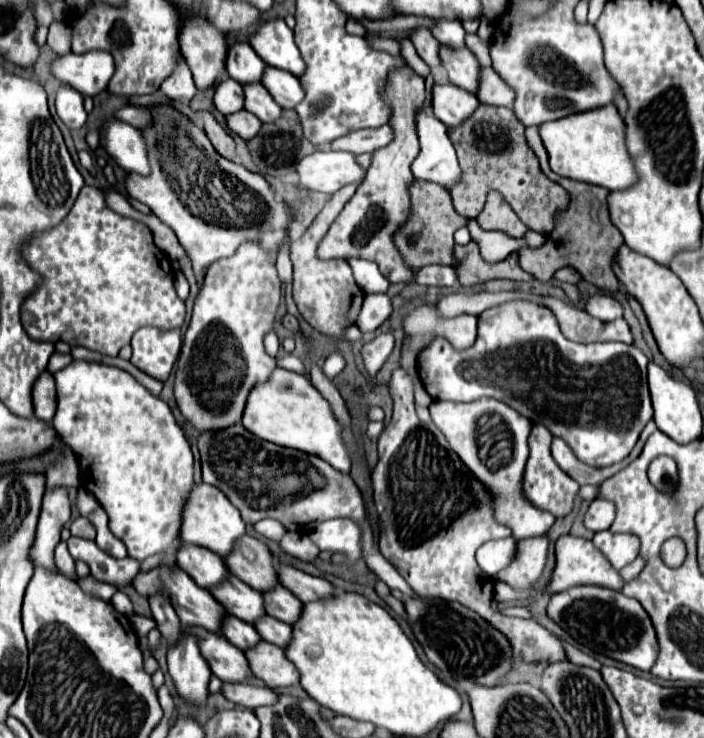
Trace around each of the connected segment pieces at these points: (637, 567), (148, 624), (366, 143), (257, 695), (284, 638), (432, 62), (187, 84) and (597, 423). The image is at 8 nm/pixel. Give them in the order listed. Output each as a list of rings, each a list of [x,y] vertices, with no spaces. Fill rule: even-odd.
[[[634,559],[630,565],[626,565],[624,569],[620,569],[618,573],[620,573],[620,577],[624,579],[624,581],[630,581],[630,579],[634,579],[640,571],[642,571],[642,563],[644,563],[644,559]]]
[[[132,615],[132,625],[138,633],[138,637],[146,637],[150,629],[156,627],[156,621],[154,619],[148,619],[148,617],[140,617],[140,615]]]
[[[382,125],[376,129],[360,129],[360,131],[352,131],[336,141],[332,141],[332,151],[348,151],[354,155],[362,155],[362,153],[374,153],[376,149],[388,145],[392,141],[394,133],[390,129],[390,125]]]
[[[222,685],[222,695],[242,707],[254,709],[260,705],[272,705],[278,699],[278,693],[268,687],[252,687],[252,685]]]
[[[264,615],[264,621],[256,621],[254,625],[256,631],[260,631],[260,637],[268,643],[274,643],[278,647],[286,647],[292,639],[292,627],[288,623],[276,621],[268,615]]]
[[[416,27],[410,33],[410,41],[414,43],[420,59],[428,67],[440,67],[440,57],[438,57],[438,41],[432,37],[428,27]]]
[[[180,57],[174,73],[160,85],[160,91],[168,99],[174,99],[174,101],[180,101],[180,103],[188,103],[194,97],[196,85],[192,81],[192,73],[190,73],[184,57]]]
[[[508,301],[494,309],[486,309],[478,317],[478,337],[472,347],[456,351],[446,339],[438,337],[418,357],[418,373],[432,399],[460,403],[460,401],[476,401],[478,397],[494,397],[498,401],[504,401],[520,415],[528,417],[532,423],[546,425],[546,429],[554,437],[560,435],[568,443],[572,453],[580,461],[592,467],[608,467],[628,457],[644,425],[653,418],[653,408],[646,383],[646,365],[648,357],[634,345],[610,343],[610,341],[582,345],[568,341],[560,333],[554,313],[548,307],[530,301]]]

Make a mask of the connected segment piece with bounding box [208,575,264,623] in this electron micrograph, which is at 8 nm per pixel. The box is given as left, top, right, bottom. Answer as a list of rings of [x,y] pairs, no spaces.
[[[228,577],[224,585],[216,585],[216,589],[208,589],[220,605],[224,605],[226,613],[246,621],[254,623],[264,615],[264,603],[262,595],[256,589],[250,589],[246,583],[242,583],[238,577]]]

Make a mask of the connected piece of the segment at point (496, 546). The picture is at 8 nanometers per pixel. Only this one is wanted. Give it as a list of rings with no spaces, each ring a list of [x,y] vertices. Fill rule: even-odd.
[[[512,537],[488,541],[476,551],[476,561],[478,561],[480,569],[492,577],[500,569],[504,569],[510,563],[510,559],[514,559],[514,555],[512,555],[514,551],[516,551],[516,541]]]

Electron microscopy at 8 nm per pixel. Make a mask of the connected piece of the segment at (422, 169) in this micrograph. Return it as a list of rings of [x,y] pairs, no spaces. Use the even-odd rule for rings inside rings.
[[[428,109],[416,113],[416,135],[420,153],[412,163],[416,179],[428,179],[442,187],[452,185],[460,177],[454,145],[446,135],[446,125],[438,121]]]

